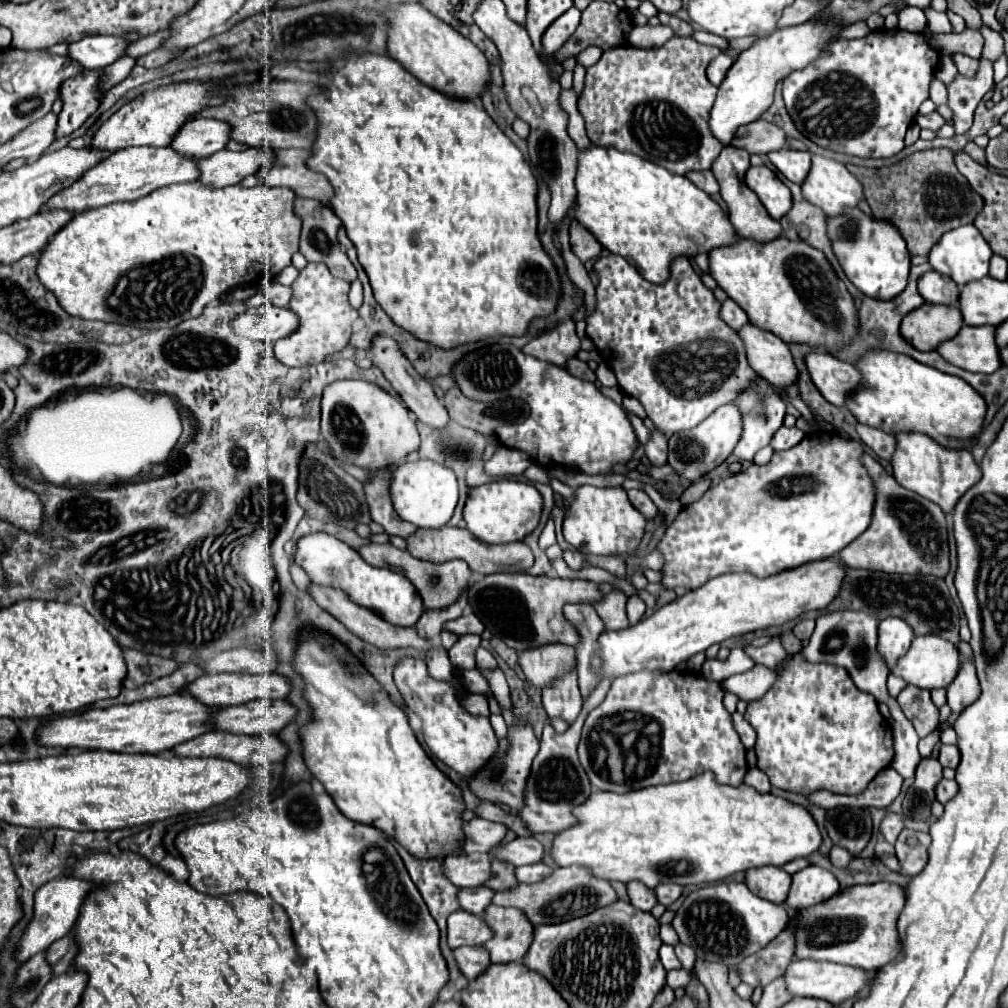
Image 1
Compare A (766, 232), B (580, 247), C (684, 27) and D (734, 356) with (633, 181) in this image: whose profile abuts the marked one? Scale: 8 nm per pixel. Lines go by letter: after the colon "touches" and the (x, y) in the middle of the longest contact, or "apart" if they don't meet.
A: touches (732, 224)
B: touches (590, 231)
C: apart
D: touches (642, 275)

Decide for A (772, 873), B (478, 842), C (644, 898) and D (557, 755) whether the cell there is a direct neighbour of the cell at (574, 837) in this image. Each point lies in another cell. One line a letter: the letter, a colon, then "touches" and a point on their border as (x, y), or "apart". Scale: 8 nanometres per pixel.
A: touches (762, 866)
B: apart
C: touches (641, 882)
D: touches (575, 815)

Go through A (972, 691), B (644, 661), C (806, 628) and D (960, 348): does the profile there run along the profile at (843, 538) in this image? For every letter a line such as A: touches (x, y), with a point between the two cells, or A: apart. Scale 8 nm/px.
A: apart
B: touches (762, 576)
C: apart
D: apart

